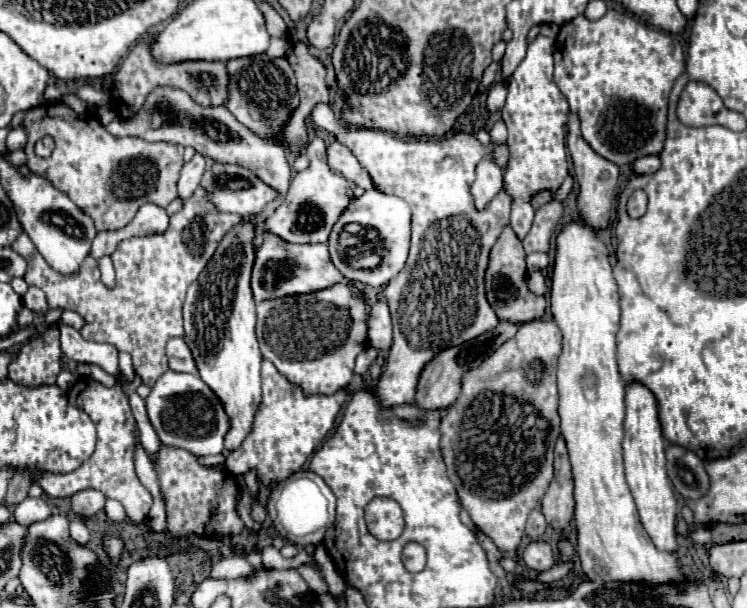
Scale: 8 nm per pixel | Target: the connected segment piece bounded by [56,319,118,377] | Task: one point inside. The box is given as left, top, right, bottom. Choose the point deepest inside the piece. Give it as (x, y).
(74, 347)

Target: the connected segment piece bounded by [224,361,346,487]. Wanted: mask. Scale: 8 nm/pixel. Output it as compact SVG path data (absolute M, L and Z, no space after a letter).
M268 361L262 363L262 403L258 407L254 419L254 431L240 445L240 449L232 451L226 457L226 469L234 475L256 471L258 483L268 487L276 485L288 475L300 471L308 457L318 449L322 439L334 427L336 415L346 401L346 393L338 391L336 395L310 395L304 397L300 387L288 383L276 367Z

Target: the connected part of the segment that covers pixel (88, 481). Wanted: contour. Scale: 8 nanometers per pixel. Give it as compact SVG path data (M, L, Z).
M118 377L118 383L114 387L104 387L102 383L94 381L94 379L84 379L78 381L70 391L68 391L68 401L74 403L76 407L82 407L90 419L96 423L98 429L98 443L96 443L96 451L92 453L92 457L88 461L84 461L76 471L68 473L68 475L42 475L40 477L40 487L46 491L46 495L50 499L68 499L72 495L76 495L78 491L86 491L86 489L98 489L102 491L108 499L116 499L124 505L130 521L134 523L142 523L152 507L152 495L150 491L138 481L136 473L134 473L134 449L136 449L136 421L128 403L128 395L122 389L122 381L124 377Z

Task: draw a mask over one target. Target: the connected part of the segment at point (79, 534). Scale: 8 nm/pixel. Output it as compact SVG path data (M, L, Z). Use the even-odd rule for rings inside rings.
M74 519L74 521L70 521L70 537L72 537L78 545L86 545L86 541L90 539L90 533L88 533L88 529L86 529L86 525L84 525L82 521Z

